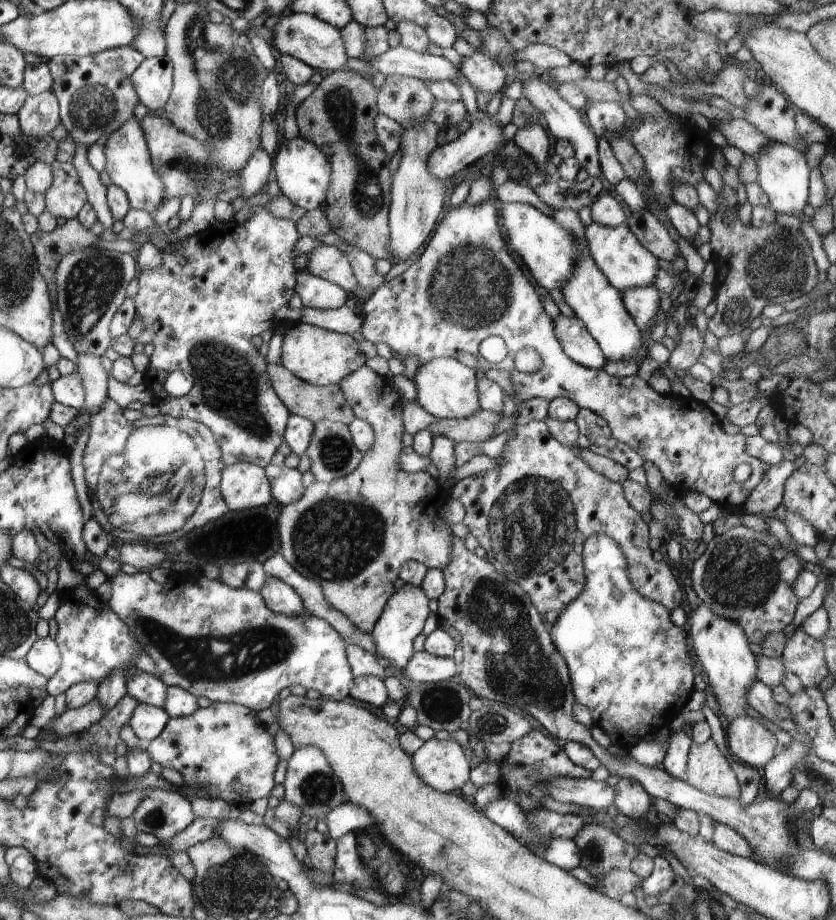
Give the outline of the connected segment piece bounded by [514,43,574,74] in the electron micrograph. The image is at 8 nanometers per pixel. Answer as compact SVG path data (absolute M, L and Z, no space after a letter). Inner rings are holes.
M545 44L528 45L525 49L515 50L515 62L528 60L536 66L538 73L544 74L558 66L570 66L574 62L568 55L565 55L556 47Z

